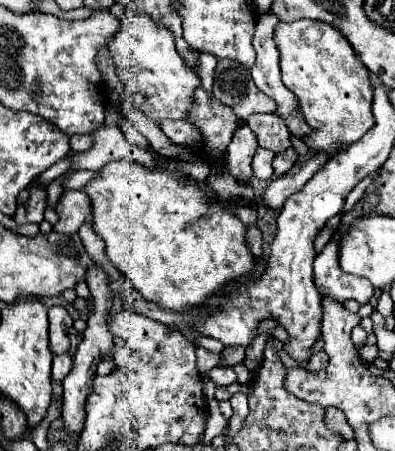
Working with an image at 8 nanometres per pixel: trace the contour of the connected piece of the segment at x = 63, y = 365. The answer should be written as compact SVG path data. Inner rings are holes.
M69 353L56 355L52 363L52 392L53 398L59 400L63 395L62 381L73 366L72 356Z

